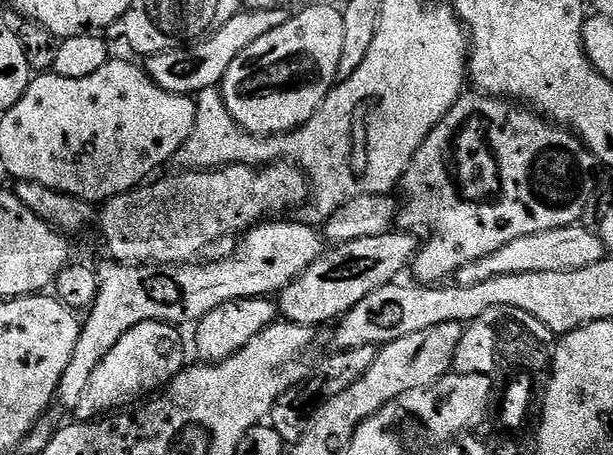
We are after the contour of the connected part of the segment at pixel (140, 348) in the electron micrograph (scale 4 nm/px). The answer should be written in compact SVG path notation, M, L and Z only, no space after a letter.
M151 320L122 334L122 338L118 338L118 346L114 346L114 350L98 362L98 370L90 374L90 383L86 385L86 390L82 390L82 398L74 409L75 419L87 422L127 409L141 398L167 386L186 364L184 344L176 332L179 331L171 324Z

